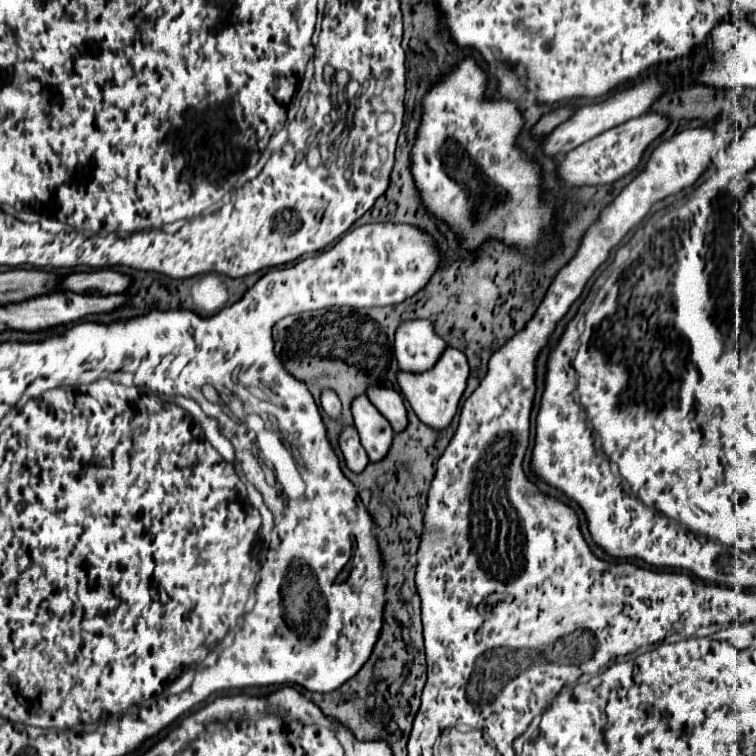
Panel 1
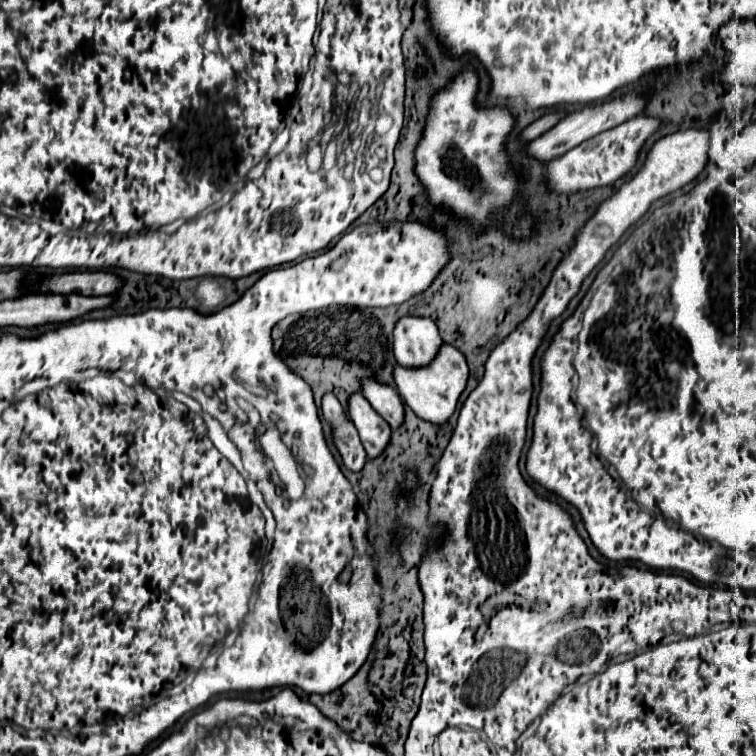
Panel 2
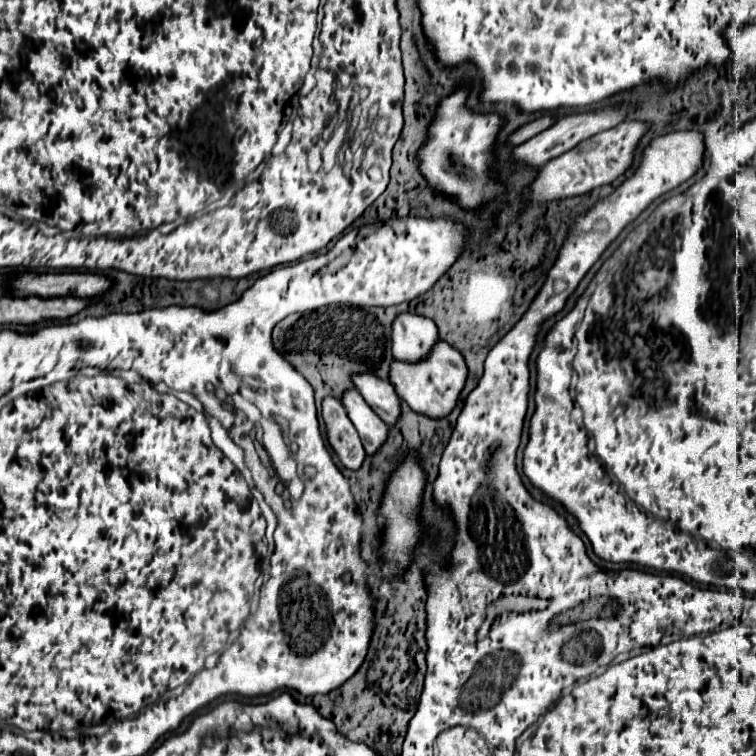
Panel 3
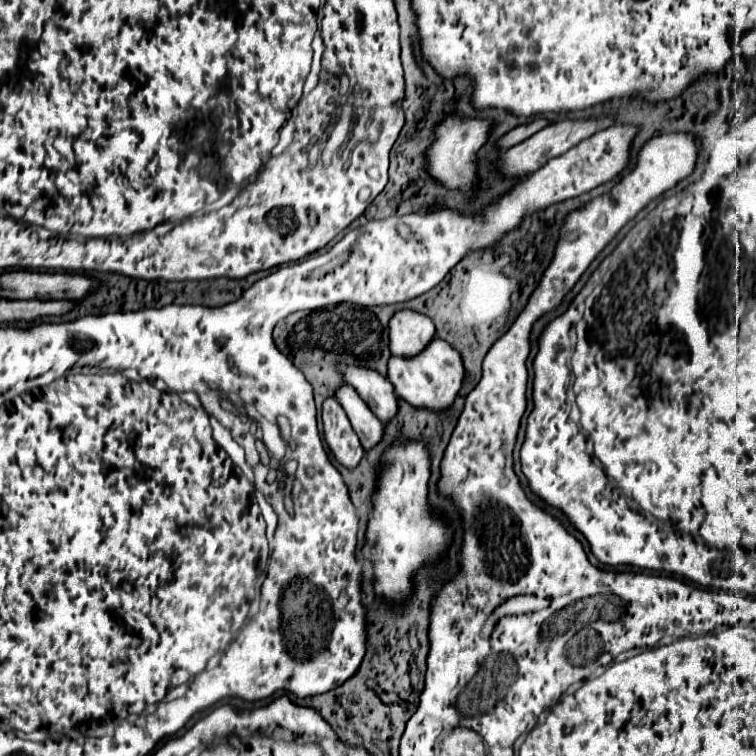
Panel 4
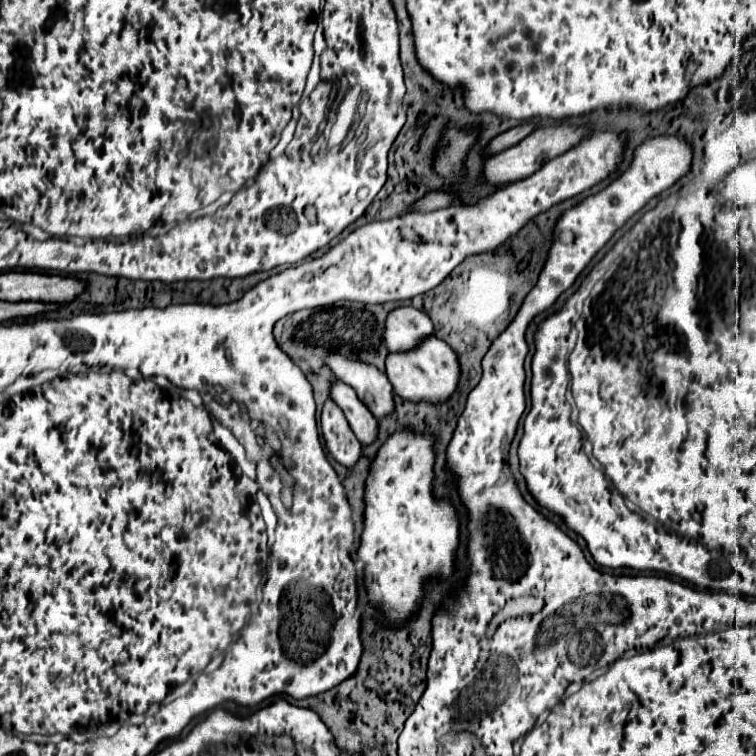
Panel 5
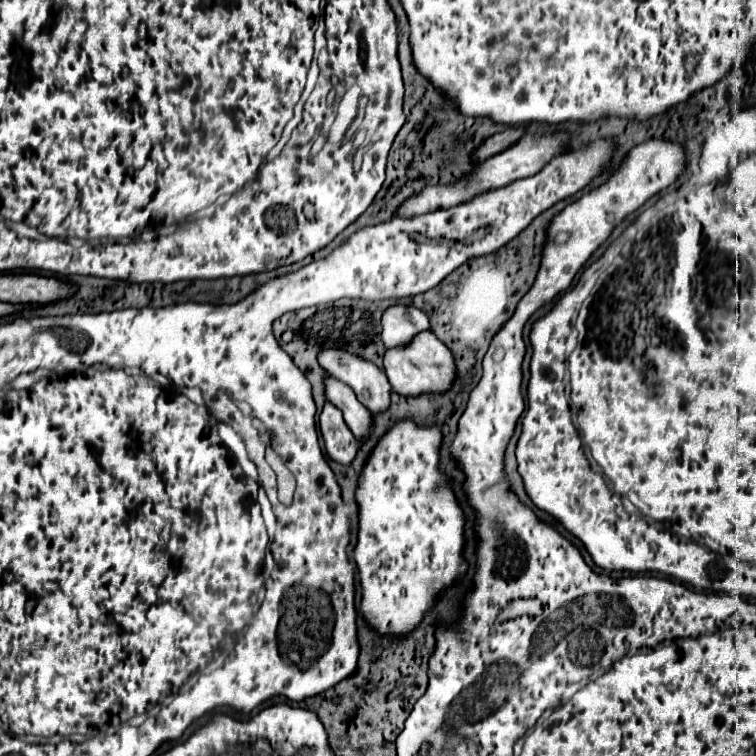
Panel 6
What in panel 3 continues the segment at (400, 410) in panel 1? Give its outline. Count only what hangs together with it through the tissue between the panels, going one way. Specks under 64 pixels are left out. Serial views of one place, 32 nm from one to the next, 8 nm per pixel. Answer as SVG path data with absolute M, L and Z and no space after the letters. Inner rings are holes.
M354 372L352 384L362 392L362 398L386 424L394 424L398 420L400 398L388 380L380 380L374 372Z

